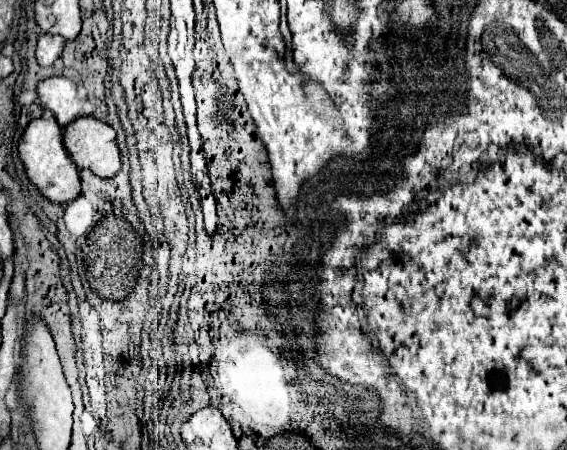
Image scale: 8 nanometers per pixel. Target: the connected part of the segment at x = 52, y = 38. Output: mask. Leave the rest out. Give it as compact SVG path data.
M44 33L40 35L38 39L38 45L36 45L36 59L42 67L50 67L62 53L64 49L64 39L58 37L58 35L52 35L52 33Z

